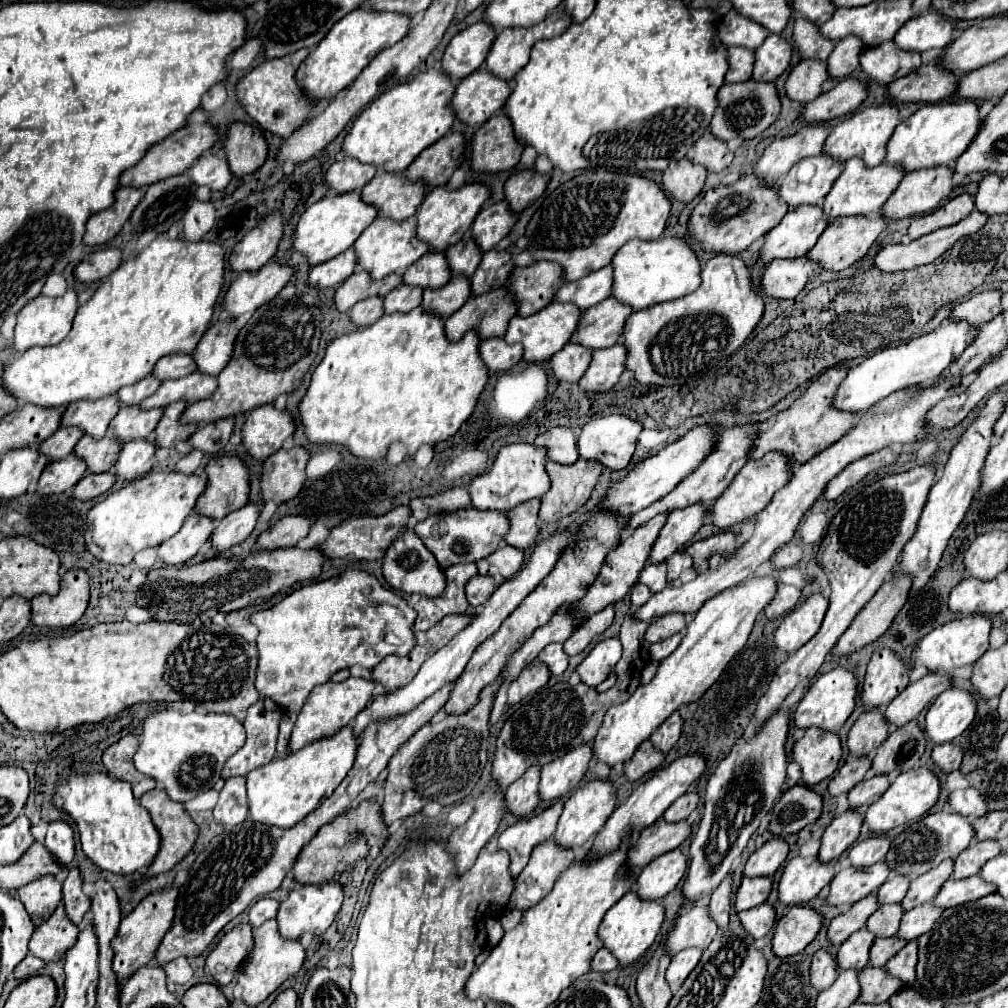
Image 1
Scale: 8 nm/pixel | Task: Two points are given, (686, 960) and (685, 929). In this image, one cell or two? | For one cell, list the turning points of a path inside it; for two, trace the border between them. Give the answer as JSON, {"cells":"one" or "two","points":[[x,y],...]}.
{"cells":"two","points":[[671,957],[674,957],[678,952],[681,952],[682,950],[691,947],[701,948],[703,951]]}

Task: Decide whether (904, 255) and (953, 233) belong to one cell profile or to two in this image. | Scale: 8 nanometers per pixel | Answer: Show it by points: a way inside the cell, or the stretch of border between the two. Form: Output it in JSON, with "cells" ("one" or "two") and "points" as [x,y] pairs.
{"cells":"one","points":[[930,252]]}

